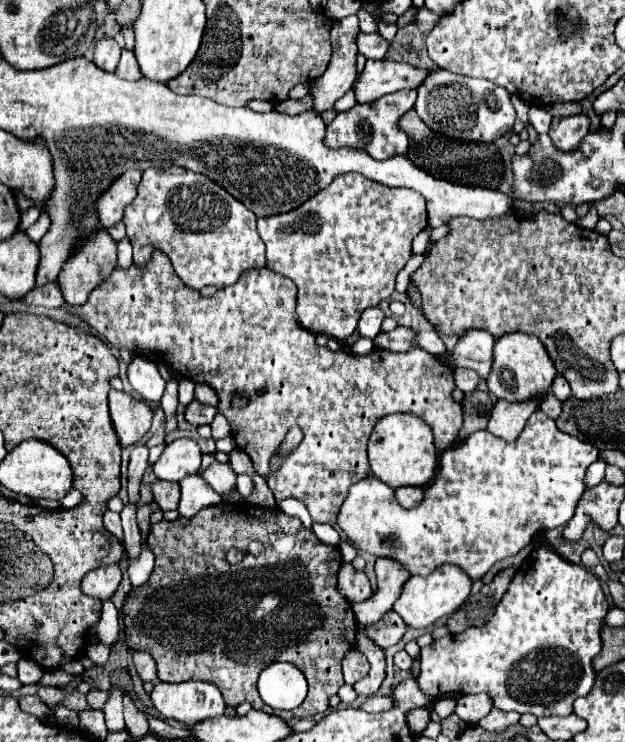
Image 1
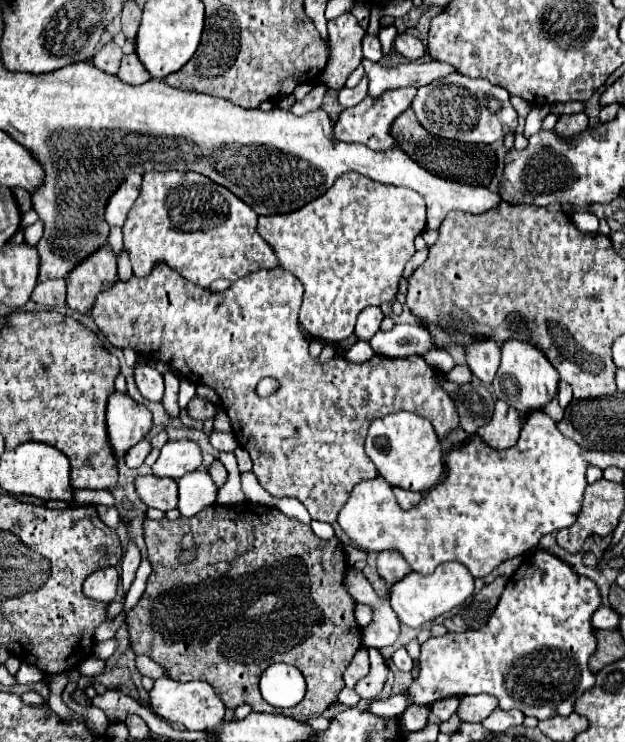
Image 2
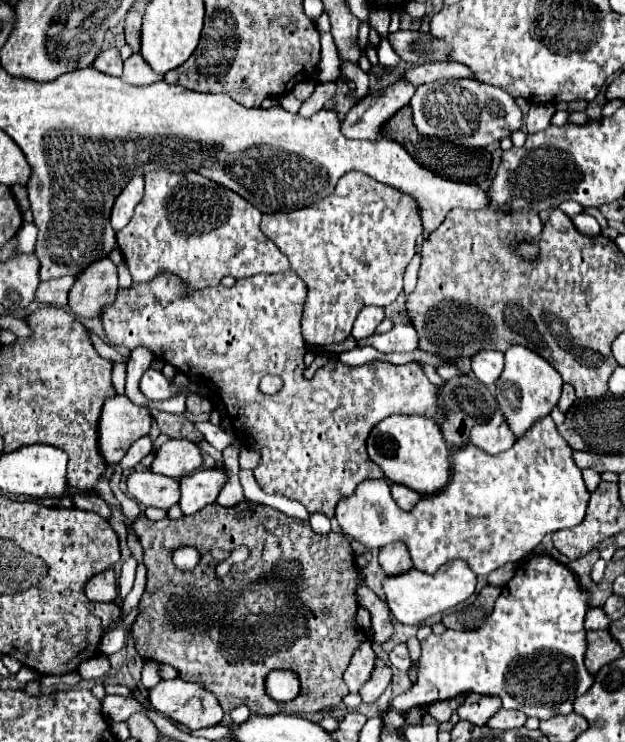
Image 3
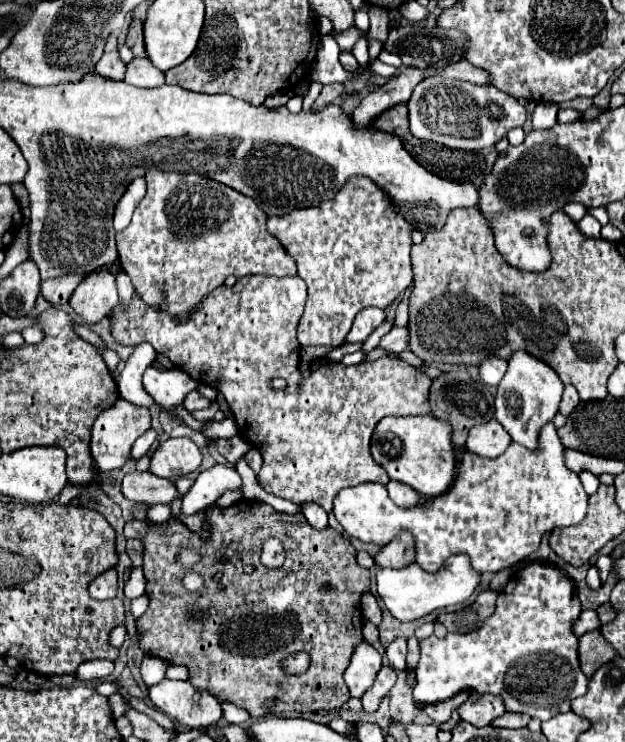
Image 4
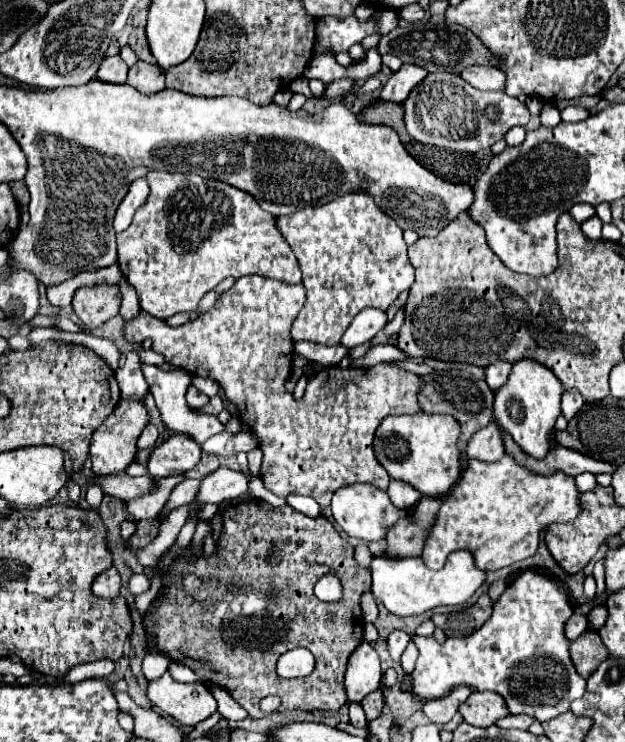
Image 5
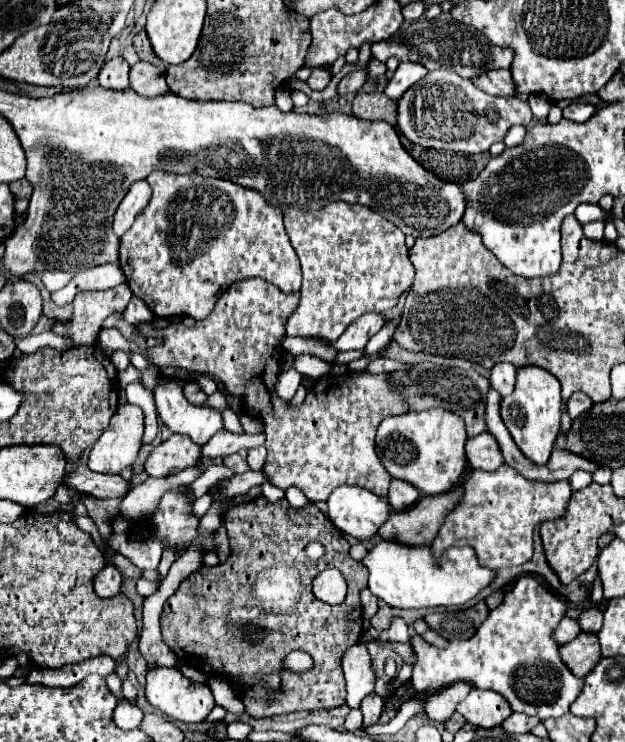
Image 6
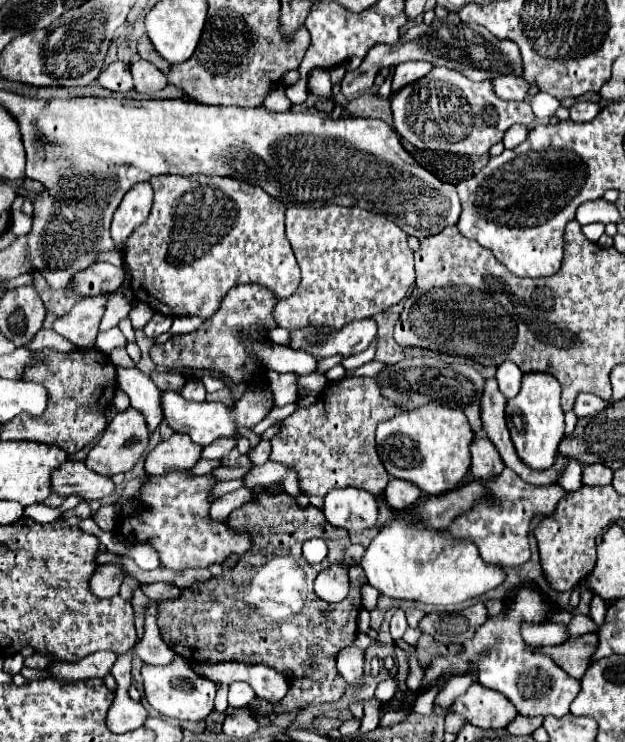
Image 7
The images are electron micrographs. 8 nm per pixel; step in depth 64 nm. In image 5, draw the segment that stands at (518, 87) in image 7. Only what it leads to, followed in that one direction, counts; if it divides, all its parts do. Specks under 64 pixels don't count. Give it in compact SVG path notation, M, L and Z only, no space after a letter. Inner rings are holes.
M472 66L456 72L462 80L472 84L478 90L502 90L504 88L504 72L488 66Z

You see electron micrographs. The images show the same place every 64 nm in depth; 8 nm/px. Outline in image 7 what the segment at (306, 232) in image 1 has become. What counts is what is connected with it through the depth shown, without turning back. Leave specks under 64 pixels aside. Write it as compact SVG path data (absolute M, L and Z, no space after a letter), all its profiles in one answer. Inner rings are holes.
M356 206L288 208L286 236L302 270L300 288L288 300L282 300L276 310L276 320L286 330L304 326L328 326L340 330L344 328L344 324L370 318L396 306L414 284L414 260L412 250L406 244L408 236L380 214L372 214Z

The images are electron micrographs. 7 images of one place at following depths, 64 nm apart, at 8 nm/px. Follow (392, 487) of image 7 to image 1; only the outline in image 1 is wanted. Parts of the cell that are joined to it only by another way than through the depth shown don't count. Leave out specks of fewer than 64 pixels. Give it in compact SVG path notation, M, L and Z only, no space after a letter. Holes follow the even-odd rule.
M396 488L396 498L404 508L414 508L416 504L420 504L422 496L424 488Z

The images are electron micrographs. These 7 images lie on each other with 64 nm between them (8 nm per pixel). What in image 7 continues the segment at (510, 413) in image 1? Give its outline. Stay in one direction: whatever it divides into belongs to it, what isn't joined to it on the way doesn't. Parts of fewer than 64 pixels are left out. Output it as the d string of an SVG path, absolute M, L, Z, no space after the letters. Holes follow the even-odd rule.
M476 436L472 440L470 452L472 452L470 470L476 480L494 478L502 472L504 462L500 460L500 454L496 452L496 448L492 448L492 442L486 436Z

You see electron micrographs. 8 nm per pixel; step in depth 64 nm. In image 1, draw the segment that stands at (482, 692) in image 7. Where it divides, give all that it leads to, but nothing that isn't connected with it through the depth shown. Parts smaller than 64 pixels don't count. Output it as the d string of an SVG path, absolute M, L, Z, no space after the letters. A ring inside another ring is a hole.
M488 694L464 695L456 702L456 714L466 724L476 724L492 710L492 700Z

